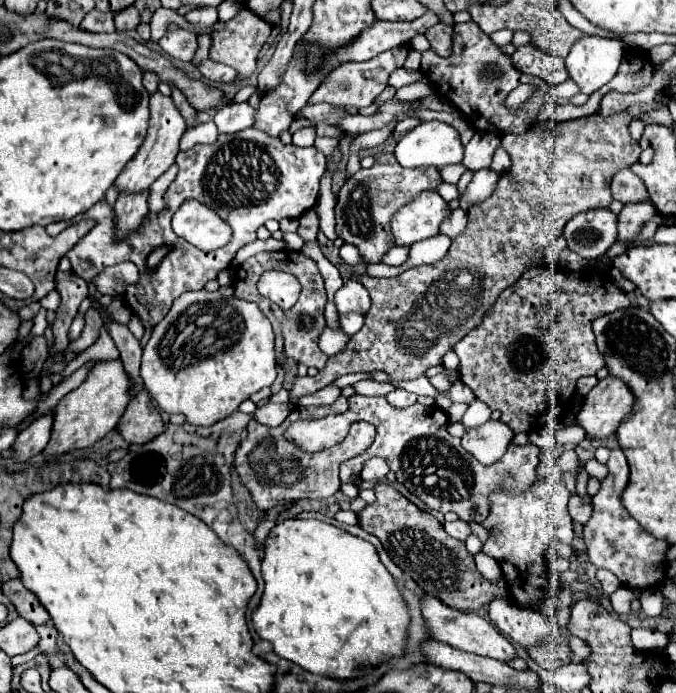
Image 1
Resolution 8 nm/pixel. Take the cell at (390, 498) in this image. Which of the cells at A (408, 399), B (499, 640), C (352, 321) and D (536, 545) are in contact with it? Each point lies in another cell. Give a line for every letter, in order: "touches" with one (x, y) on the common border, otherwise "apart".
A: apart
B: touches (446, 604)
C: apart
D: touches (506, 586)

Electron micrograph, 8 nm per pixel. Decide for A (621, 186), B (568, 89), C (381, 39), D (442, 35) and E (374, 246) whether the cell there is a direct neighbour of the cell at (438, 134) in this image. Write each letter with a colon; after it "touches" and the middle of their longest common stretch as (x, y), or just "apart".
A: apart
B: apart
C: apart
D: apart
E: touches (411, 167)

